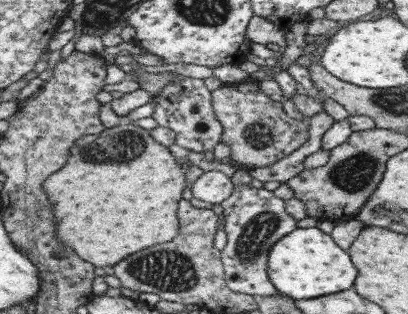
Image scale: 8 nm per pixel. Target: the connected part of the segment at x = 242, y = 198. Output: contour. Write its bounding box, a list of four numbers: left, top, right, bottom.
[219,184,297,295]

